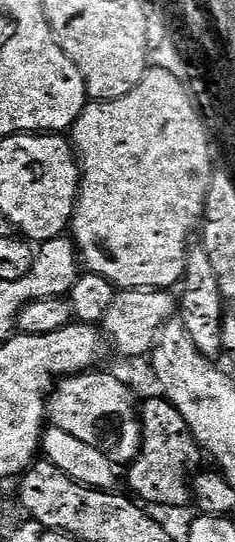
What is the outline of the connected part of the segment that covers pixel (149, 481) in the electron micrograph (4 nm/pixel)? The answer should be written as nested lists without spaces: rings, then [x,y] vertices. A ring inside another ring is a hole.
[[[157,395],[158,397],[154,397],[151,401],[141,402],[140,405],[140,420],[142,423],[142,449],[138,453],[138,457],[132,464],[129,466],[128,472],[130,472],[130,489],[129,492],[133,494],[135,498],[139,502],[147,503],[146,501],[151,501],[154,505],[171,505],[172,508],[178,509],[181,505],[191,504],[192,501],[192,489],[188,484],[188,477],[186,481],[186,465],[194,465],[198,461],[198,457],[200,458],[200,450],[198,448],[198,443],[195,441],[194,436],[190,434],[190,429],[184,423],[184,419],[180,415],[180,411],[176,411],[176,407],[171,403],[171,401],[166,400],[165,396]]]

